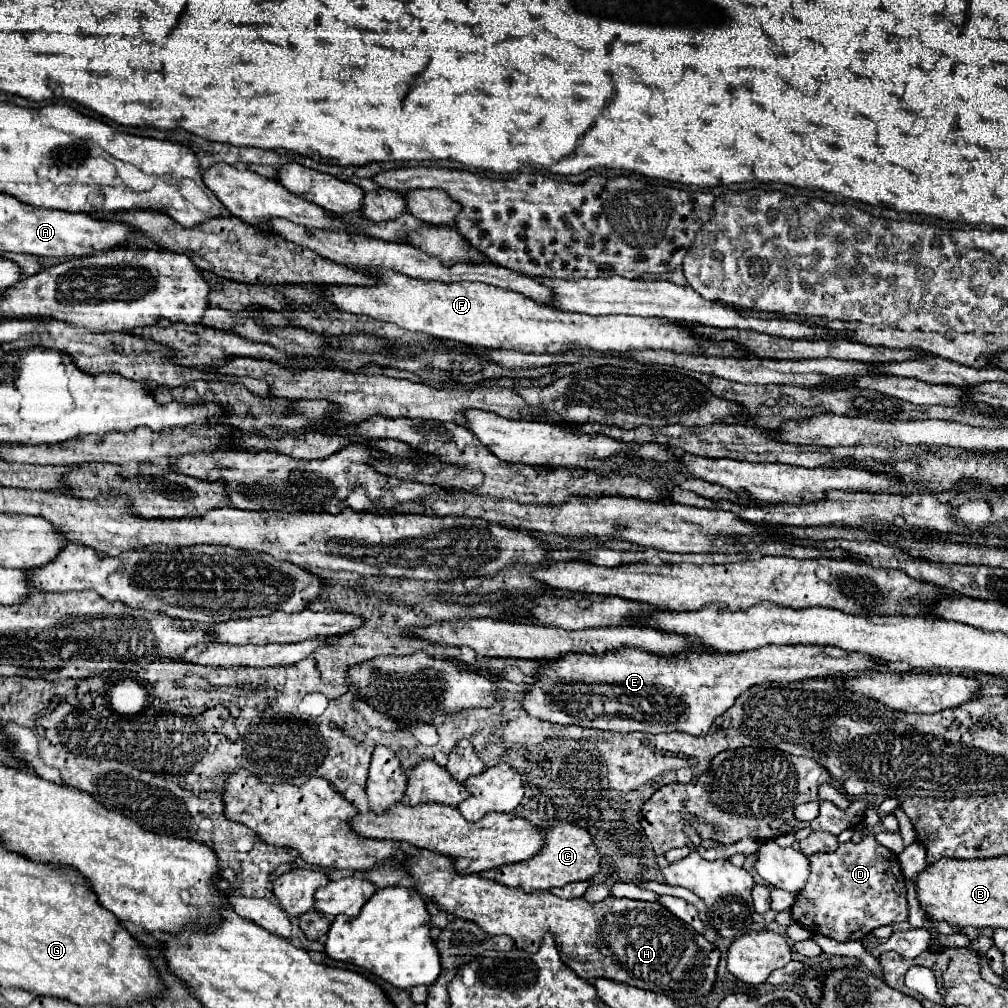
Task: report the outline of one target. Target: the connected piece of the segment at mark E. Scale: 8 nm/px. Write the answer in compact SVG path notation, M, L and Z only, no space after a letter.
M764 646L758 650L744 650L744 652L694 652L692 656L656 656L652 652L644 652L642 648L620 648L608 650L602 656L588 656L588 654L566 654L554 660L542 662L536 672L536 682L528 684L526 696L522 700L522 708L538 718L552 724L576 724L594 730L608 730L618 734L630 732L646 732L646 734L660 734L660 732L686 732L692 736L704 736L720 714L724 714L734 700L746 692L750 686L758 686L764 682L800 682L808 678L832 678L844 676L850 672L862 670L878 670L882 664L870 656L860 652L844 652L840 648L828 646Z

